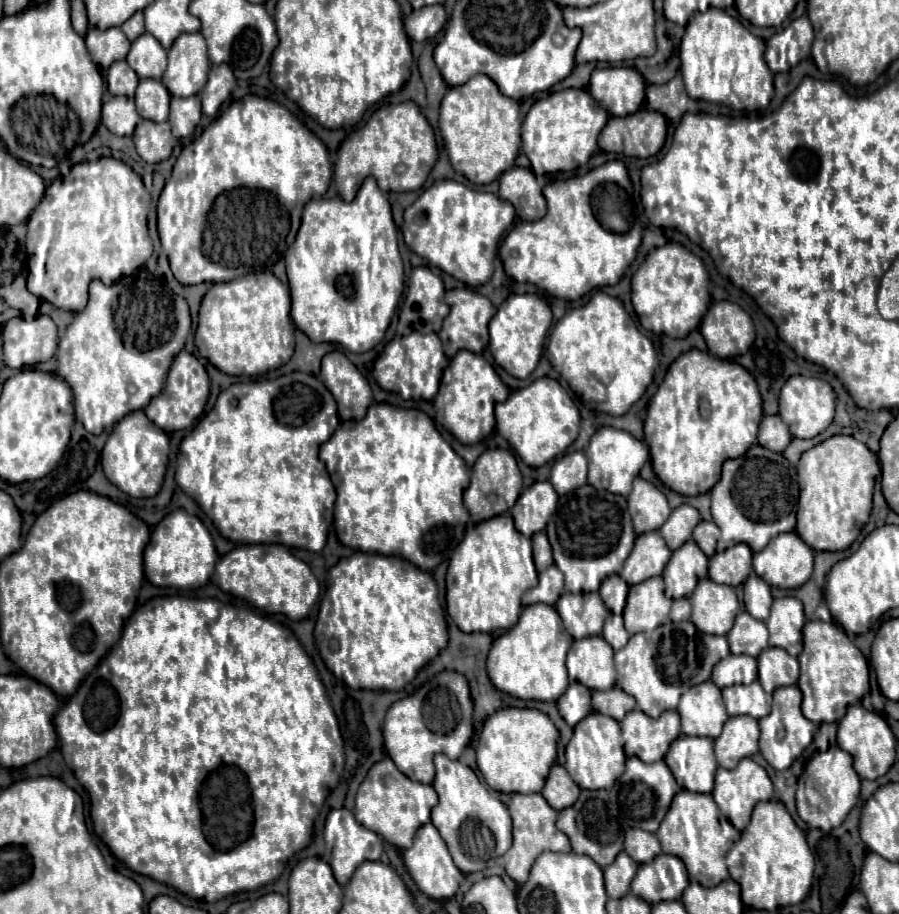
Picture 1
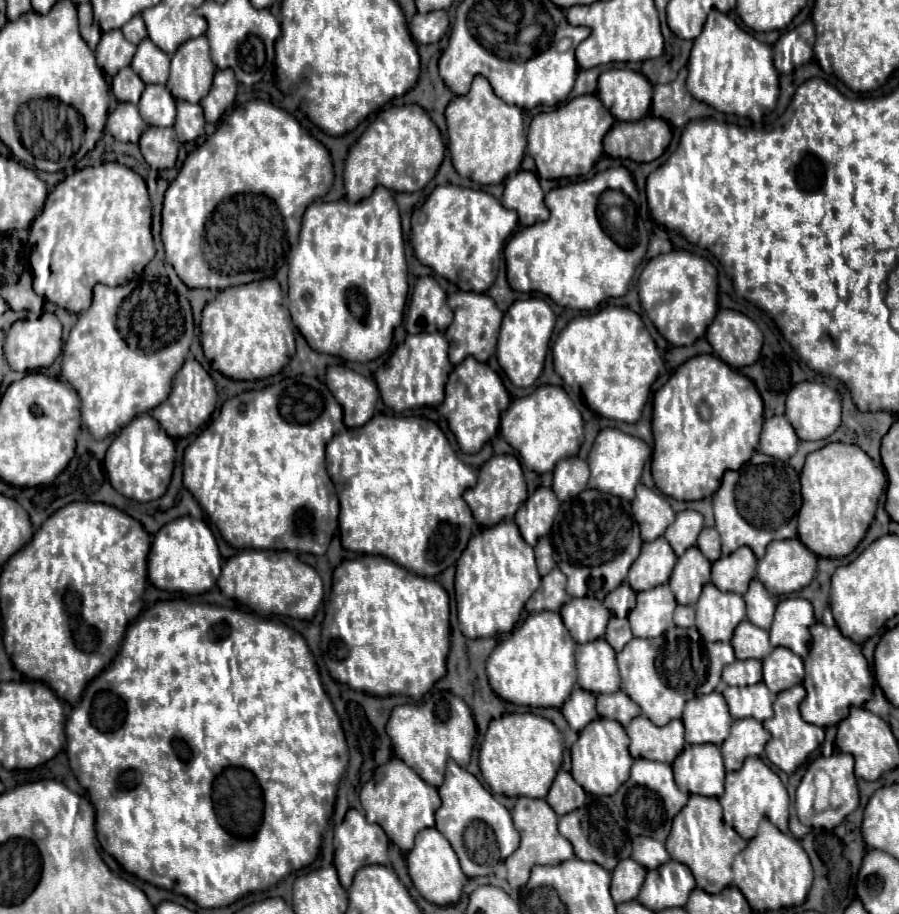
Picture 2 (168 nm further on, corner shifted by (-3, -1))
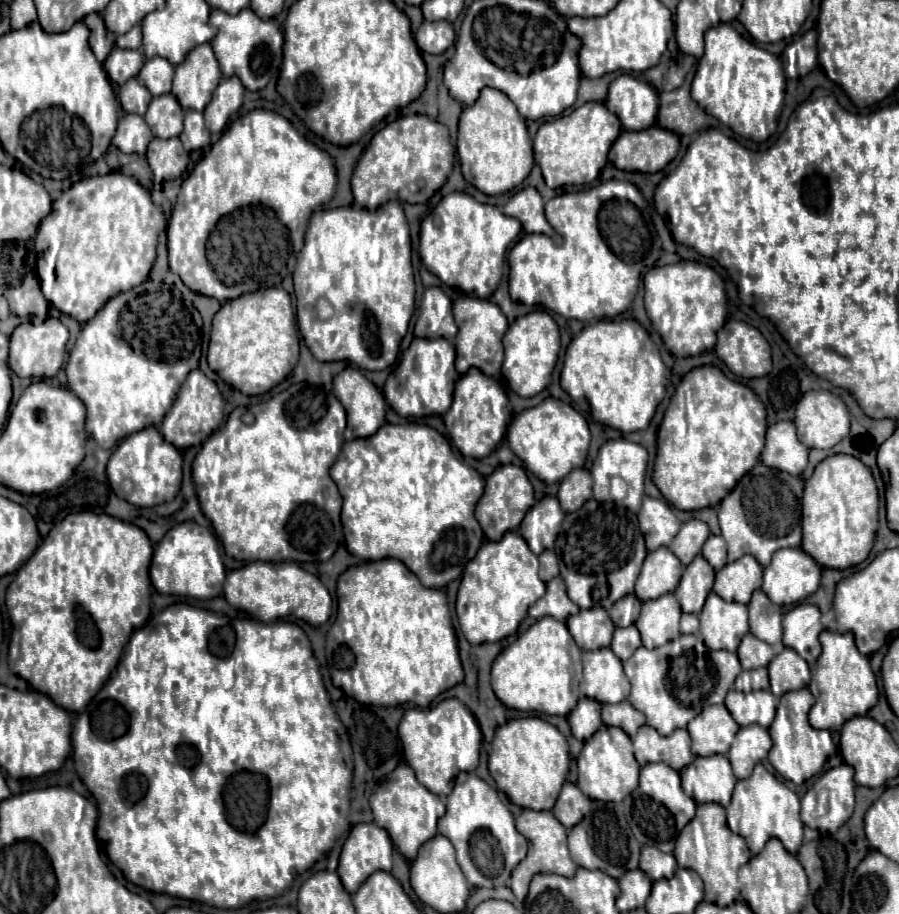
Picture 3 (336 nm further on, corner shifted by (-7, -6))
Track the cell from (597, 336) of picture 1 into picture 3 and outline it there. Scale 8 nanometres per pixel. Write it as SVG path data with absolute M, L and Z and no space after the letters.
M632 318L598 320L582 328L568 344L564 368L560 374L560 384L580 408L582 404L588 404L588 410L596 422L616 428L620 432L636 432L636 430L644 430L650 424L656 412L656 406L665 396L666 366L660 358L656 344L650 340L648 332L642 328L640 322Z

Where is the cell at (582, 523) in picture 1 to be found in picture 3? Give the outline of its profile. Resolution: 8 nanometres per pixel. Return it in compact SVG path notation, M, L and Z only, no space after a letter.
M588 500L578 512L570 512L564 518L564 532L566 532L566 548L562 556L562 578L568 588L570 600L574 600L580 608L610 608L618 598L634 592L634 582L640 572L642 560L646 558L646 546L644 546L644 536L638 530L638 520L636 514L630 514L624 508L616 508L612 512L610 506L600 504L598 500Z

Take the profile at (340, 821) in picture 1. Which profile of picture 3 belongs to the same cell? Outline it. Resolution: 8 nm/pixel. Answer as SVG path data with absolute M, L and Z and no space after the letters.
M362 822L362 824L356 824L344 846L340 852L340 864L338 864L337 873L340 874L340 880L344 884L344 888L354 894L360 884L376 870L384 870L384 872L390 872L392 870L392 852L394 852L394 846L392 846L392 840L388 836L388 832L380 826L376 826L374 822Z

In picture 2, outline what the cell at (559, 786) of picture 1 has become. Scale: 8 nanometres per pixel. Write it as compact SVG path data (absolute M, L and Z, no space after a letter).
M558 771L556 779L554 779L552 787L550 787L550 793L546 795L546 801L556 811L556 815L562 817L562 815L582 807L584 799L586 799L586 793L572 779L572 775L566 773L566 771Z

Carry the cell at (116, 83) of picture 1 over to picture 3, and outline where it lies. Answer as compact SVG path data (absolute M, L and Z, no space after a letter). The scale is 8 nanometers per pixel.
M130 78L124 86L120 86L118 98L120 98L124 112L134 112L140 116L144 116L148 104L152 100L150 92L146 92L146 86L142 86L136 78Z

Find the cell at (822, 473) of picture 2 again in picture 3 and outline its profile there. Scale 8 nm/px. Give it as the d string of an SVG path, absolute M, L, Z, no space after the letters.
M834 454L824 458L814 468L814 474L806 482L802 496L802 550L814 556L814 560L818 560L822 568L844 570L848 566L860 564L862 560L868 558L874 544L874 536L878 528L878 504L880 500L878 500L878 488L874 476L862 460L848 454Z

